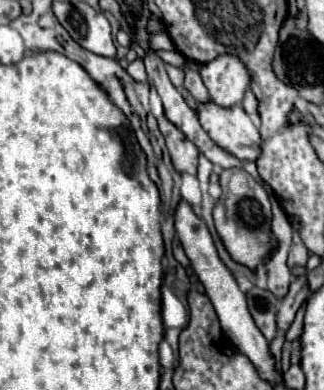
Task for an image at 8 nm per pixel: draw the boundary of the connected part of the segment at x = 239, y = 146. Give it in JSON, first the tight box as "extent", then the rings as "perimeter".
{"extent":[199,102,261,162],"perimeter":[[[213,102],[199,106],[199,122],[209,138],[231,156],[245,162],[257,162],[261,156],[261,134],[241,106],[223,110]]]}

